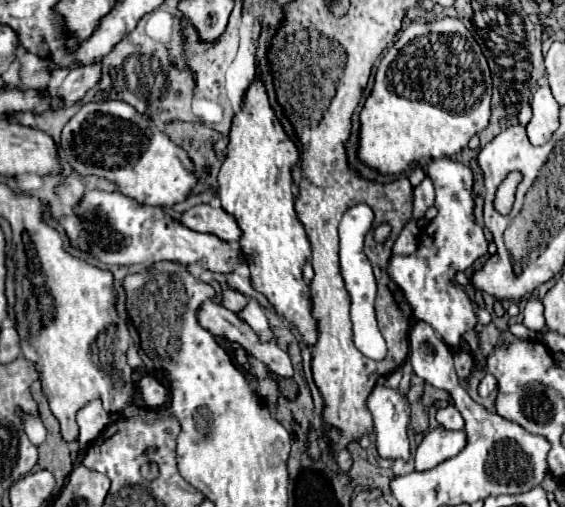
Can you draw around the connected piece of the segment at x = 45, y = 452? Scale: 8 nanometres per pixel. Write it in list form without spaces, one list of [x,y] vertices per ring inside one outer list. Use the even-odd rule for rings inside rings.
[[[46,411],[46,429],[48,429],[48,435],[46,435],[44,443],[38,447],[40,459],[34,467],[34,471],[40,471],[40,469],[52,471],[56,477],[56,489],[60,491],[62,485],[66,483],[66,477],[72,471],[70,451],[68,451],[68,445],[62,441],[58,421],[50,411]]]

